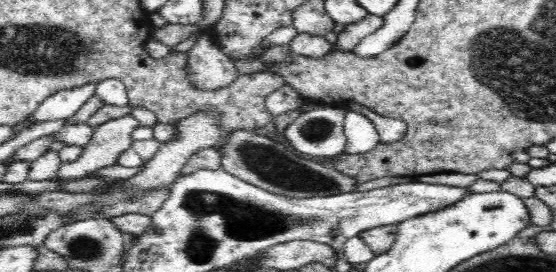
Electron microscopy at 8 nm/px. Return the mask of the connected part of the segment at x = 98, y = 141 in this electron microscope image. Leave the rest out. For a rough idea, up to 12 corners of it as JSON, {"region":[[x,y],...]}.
{"region":[[128,114],[94,128],[57,180],[88,177],[133,148]]}

